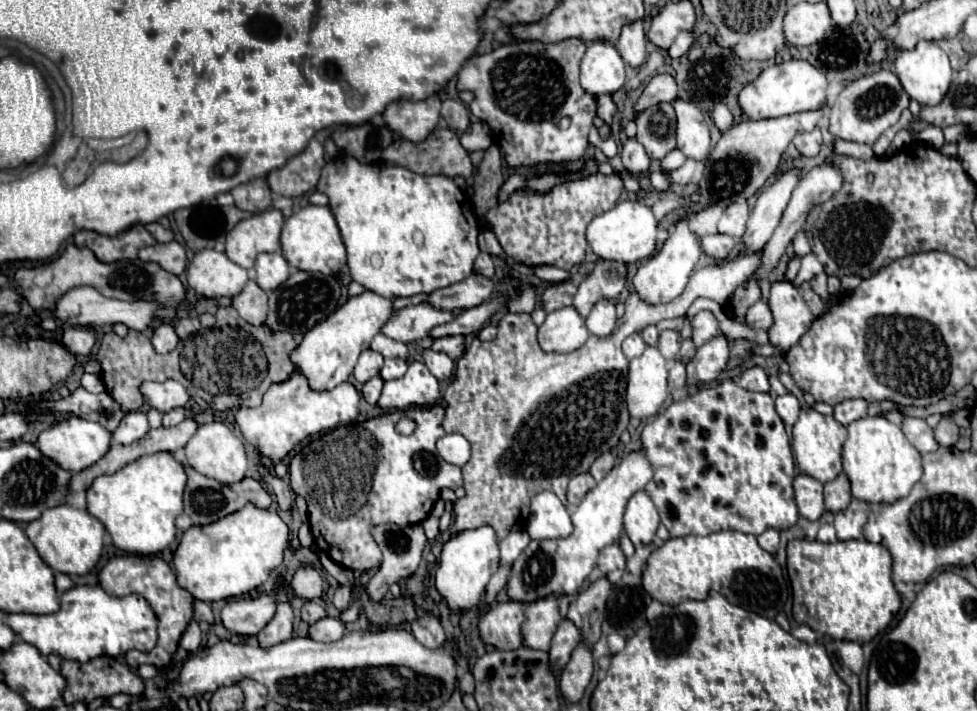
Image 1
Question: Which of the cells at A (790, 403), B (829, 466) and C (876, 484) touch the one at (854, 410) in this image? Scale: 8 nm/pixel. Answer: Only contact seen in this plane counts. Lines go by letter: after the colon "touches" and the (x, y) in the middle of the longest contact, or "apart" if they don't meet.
A: apart
B: touches (838, 421)
C: touches (856, 419)

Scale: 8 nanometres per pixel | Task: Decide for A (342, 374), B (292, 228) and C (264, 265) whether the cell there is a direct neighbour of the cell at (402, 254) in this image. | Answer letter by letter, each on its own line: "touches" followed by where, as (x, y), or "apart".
A: touches (379, 294)
B: touches (339, 233)
C: apart

